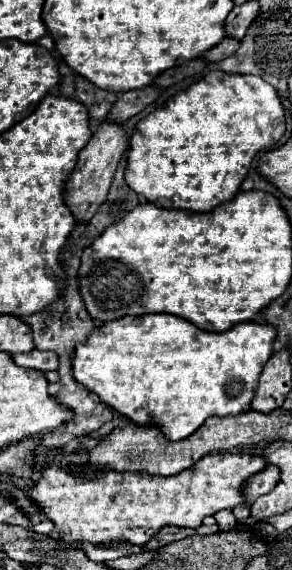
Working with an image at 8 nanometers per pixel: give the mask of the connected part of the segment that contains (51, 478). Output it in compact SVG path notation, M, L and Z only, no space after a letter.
M206 454L192 468L164 478L146 472L94 472L90 476L72 476L64 464L42 466L42 478L34 482L28 496L44 516L54 522L64 542L108 542L126 540L142 546L154 538L162 526L198 528L206 516L222 508L242 504L240 486L244 480L266 468L262 456L248 454Z

